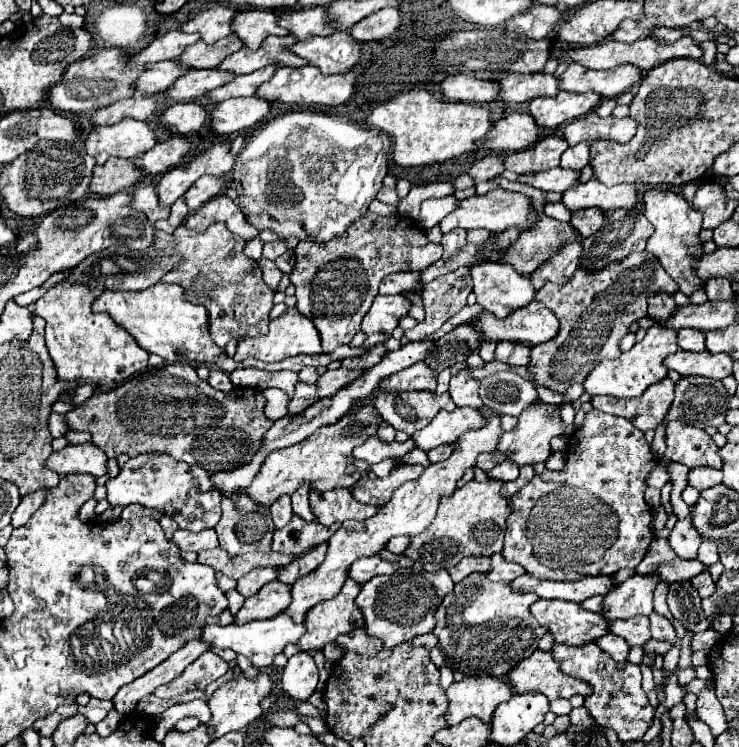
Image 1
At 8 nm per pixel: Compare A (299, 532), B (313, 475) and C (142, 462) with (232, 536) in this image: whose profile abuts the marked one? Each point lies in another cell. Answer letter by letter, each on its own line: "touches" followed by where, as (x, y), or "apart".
A: touches (271, 540)
B: touches (249, 497)
C: touches (221, 511)

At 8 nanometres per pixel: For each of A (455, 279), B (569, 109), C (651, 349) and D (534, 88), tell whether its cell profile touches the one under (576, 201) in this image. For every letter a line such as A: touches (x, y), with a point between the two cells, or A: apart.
A: apart
B: apart
C: apart
D: apart

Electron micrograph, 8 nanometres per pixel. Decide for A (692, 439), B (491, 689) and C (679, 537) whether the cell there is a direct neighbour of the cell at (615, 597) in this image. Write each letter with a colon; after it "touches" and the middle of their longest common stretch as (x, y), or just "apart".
A: apart
B: apart
C: apart

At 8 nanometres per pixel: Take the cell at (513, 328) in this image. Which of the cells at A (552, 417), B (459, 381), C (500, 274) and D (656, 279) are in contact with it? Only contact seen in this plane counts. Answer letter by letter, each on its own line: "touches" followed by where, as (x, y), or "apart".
A: apart
B: apart
C: touches (509, 314)
D: touches (556, 333)

